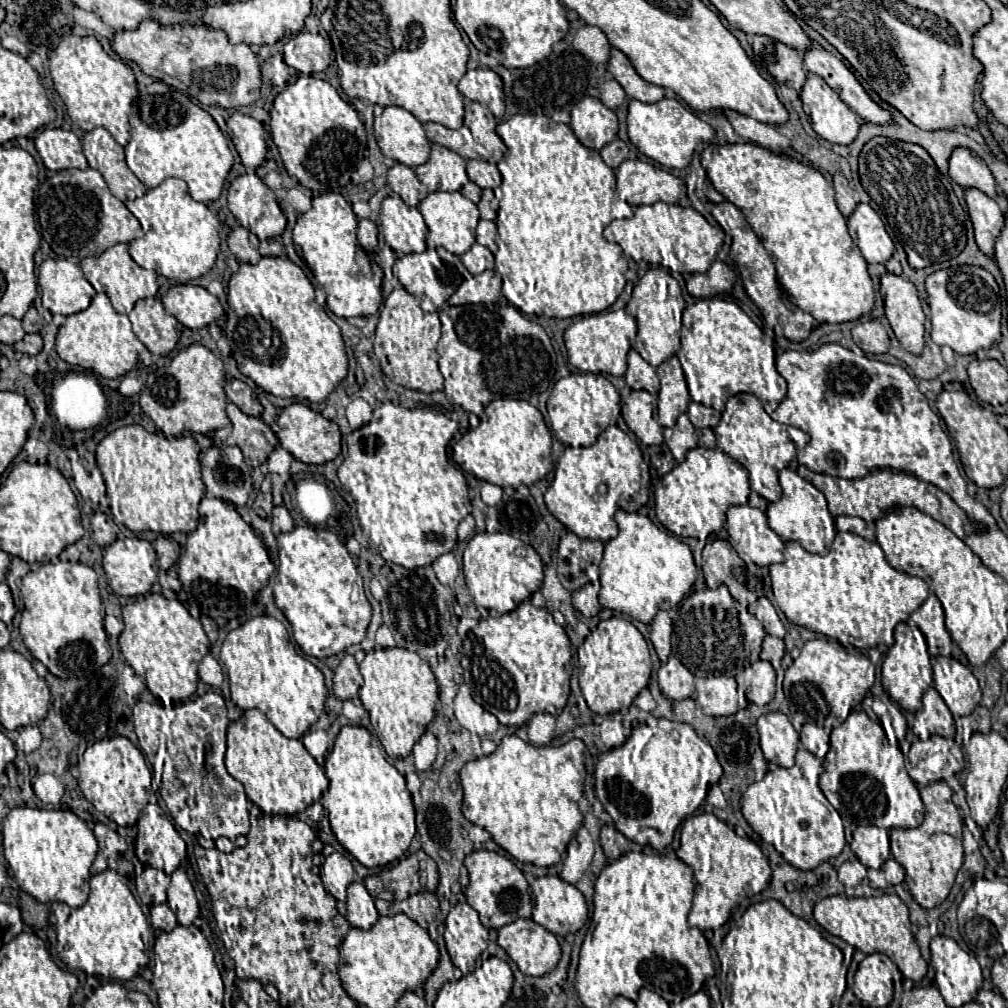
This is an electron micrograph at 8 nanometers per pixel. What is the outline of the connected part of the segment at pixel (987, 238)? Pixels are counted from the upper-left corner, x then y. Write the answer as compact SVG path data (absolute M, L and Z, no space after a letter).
M969 188L965 192L965 200L967 200L969 218L975 228L975 240L979 250L985 256L995 258L995 240L1005 228L1005 216L1001 214L997 202L979 190Z

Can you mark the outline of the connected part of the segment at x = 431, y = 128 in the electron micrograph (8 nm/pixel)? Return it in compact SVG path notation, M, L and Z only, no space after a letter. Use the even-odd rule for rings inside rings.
M465 99L464 105L465 122L463 122L463 126L461 126L459 130L449 130L449 128L445 128L445 126L441 126L441 124L435 124L435 122L427 122L427 124L425 124L425 132L427 132L429 142L447 146L449 150L457 152L457 154L463 156L463 158L477 158L477 160L487 160L487 162L497 164L497 162L503 158L503 154L505 154L507 148L505 148L503 140L499 138L499 134L495 132L497 122L495 122L493 114L491 114L491 118L489 118L485 106L481 106L479 102L473 102L473 100Z

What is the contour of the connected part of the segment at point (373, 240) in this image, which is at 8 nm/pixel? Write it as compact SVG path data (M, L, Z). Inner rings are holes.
M369 218L359 220L359 230L357 230L357 240L365 248L365 252L375 252L377 250L377 226Z

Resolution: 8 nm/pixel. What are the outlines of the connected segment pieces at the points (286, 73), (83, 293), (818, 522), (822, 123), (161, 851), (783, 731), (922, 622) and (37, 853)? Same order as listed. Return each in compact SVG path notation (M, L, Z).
M278 53L268 58L261 66L263 81L275 86L285 86L291 76L291 68L285 64L283 56Z
M47 258L39 266L39 286L43 306L51 314L81 312L95 296L95 288L83 276L81 266L63 258Z
M785 468L779 472L779 484L783 488L781 498L775 504L769 504L767 518L769 526L779 534L781 540L801 542L803 548L811 554L825 554L836 536L835 518L827 510L827 500L811 482L801 478L795 470Z
M807 74L801 90L803 110L811 120L811 128L831 144L851 144L861 128L859 116L837 96L833 88L817 74Z
M149 802L141 814L141 820L137 822L137 828L137 858L143 864L163 870L167 876L171 876L185 860L185 842L175 830L167 812L157 802Z
M769 712L757 720L761 750L777 766L793 766L799 746L799 734L783 712Z
M931 594L921 608L917 608L911 616L909 622L915 624L925 640L931 656L949 656L951 654L951 634L945 628L945 616L943 616L943 606L935 594Z
M13 808L3 822L3 854L19 888L35 900L65 902L71 908L85 904L97 840L87 824L71 810Z

